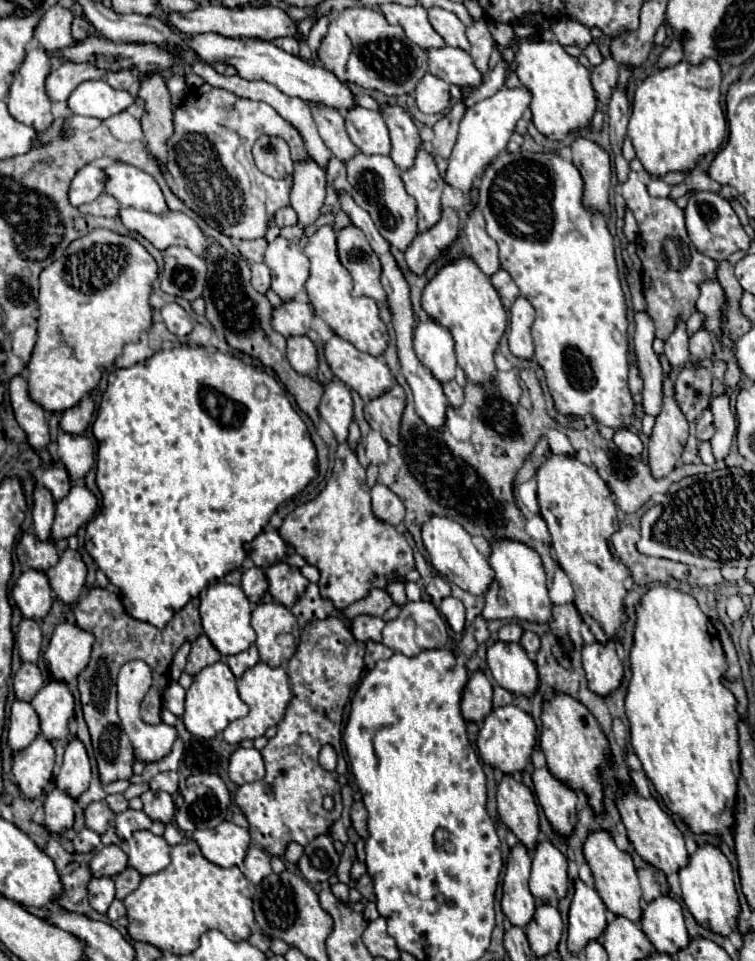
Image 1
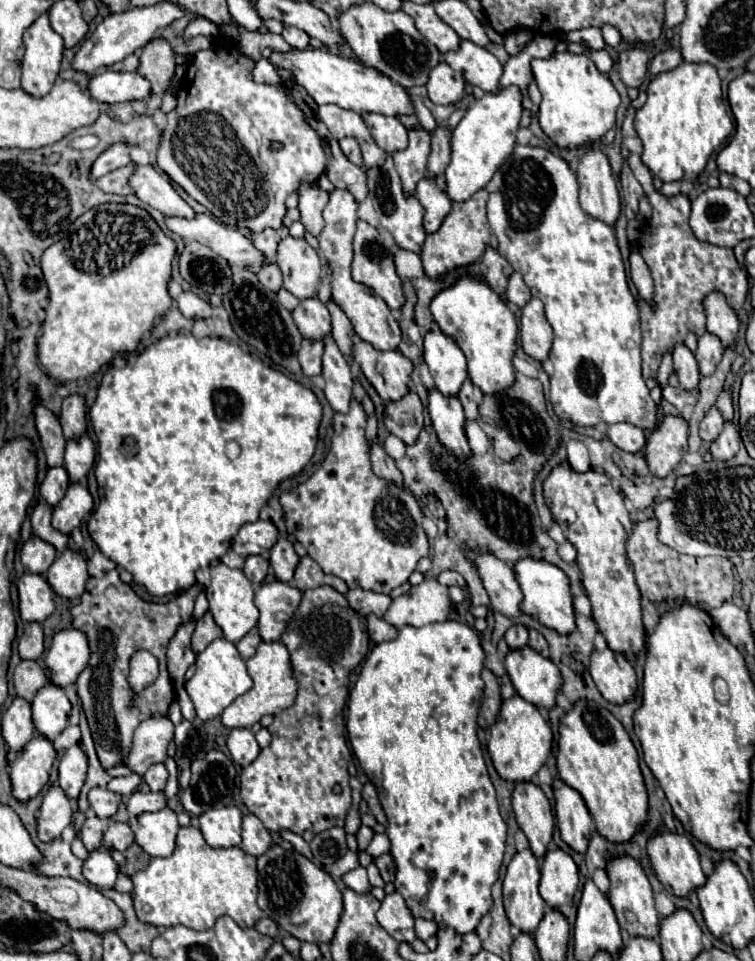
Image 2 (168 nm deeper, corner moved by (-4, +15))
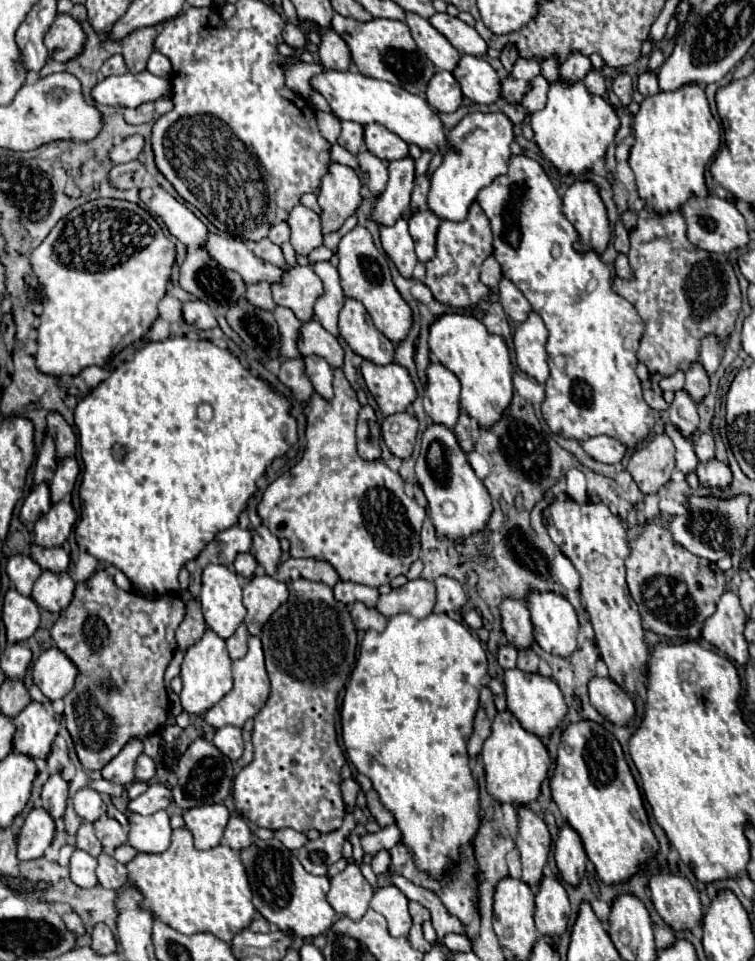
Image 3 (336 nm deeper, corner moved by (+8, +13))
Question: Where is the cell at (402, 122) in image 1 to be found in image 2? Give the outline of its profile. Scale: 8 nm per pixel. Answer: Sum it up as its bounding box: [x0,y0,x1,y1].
[392,129,430,195]

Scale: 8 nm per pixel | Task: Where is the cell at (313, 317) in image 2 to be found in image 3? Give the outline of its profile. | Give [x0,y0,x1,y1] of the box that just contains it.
[298,317,344,369]

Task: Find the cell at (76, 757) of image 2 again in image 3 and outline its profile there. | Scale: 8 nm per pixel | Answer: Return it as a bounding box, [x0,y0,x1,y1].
[42,773,68,819]

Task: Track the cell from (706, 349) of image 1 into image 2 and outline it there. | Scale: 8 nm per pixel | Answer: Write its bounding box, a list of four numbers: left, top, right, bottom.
[696,333,722,377]

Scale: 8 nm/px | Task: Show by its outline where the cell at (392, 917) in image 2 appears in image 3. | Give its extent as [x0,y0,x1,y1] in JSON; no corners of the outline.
[370,885,412,937]

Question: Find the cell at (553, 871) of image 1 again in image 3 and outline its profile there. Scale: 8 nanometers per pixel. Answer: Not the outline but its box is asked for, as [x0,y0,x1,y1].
[536,877,570,937]

